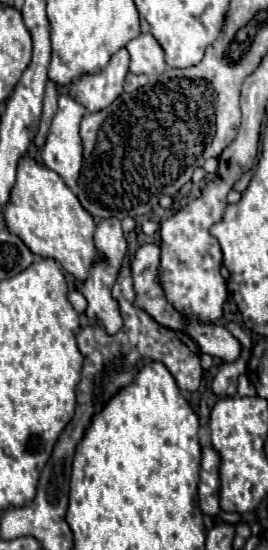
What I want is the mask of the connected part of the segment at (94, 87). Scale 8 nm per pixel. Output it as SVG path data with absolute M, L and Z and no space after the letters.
M119 49L109 61L109 65L97 75L83 75L69 87L69 97L79 101L89 113L97 113L109 107L121 93L123 81L129 71L129 53Z

